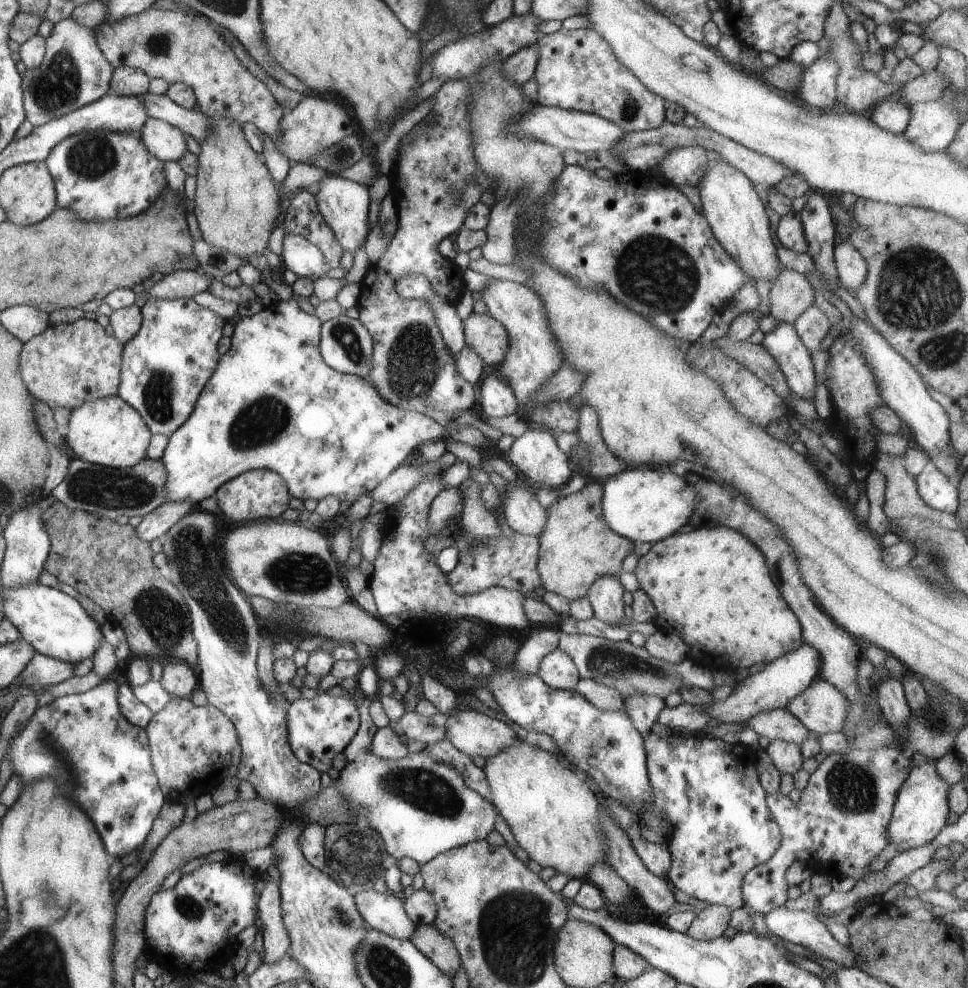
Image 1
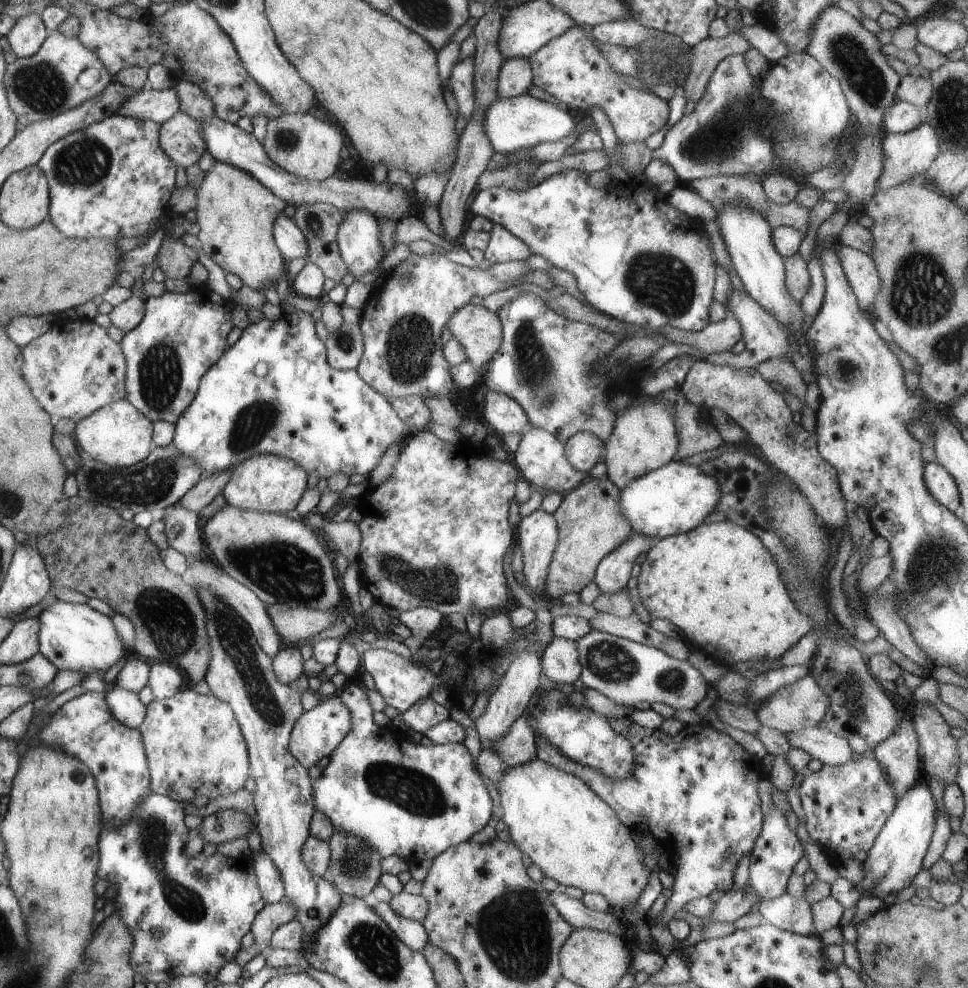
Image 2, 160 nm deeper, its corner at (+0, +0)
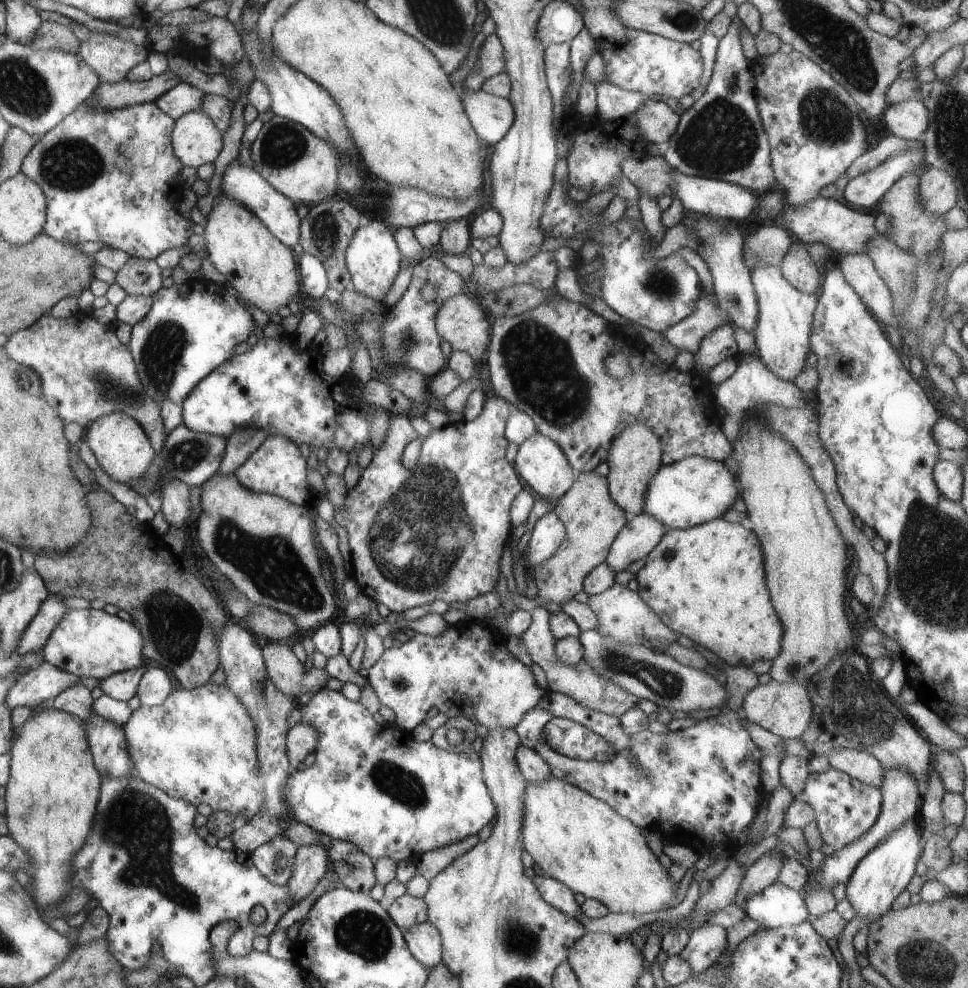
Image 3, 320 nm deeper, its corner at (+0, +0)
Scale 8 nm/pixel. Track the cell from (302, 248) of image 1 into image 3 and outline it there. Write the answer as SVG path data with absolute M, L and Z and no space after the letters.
M235 159L222 176L221 190L226 196L234 198L236 202L242 202L242 206L256 213L262 224L286 248L292 249L300 242L301 219L297 214L297 206L270 186L254 168L242 162L236 162Z

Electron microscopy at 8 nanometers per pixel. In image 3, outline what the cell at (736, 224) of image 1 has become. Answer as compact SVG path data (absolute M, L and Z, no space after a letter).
M756 266L751 271L752 286L759 307L758 326L754 330L759 360L781 380L794 383L804 368L810 350L813 315L818 296L799 292L782 275L778 266Z

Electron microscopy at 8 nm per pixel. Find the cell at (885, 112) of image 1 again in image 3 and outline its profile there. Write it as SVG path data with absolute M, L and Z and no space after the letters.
M908 100L888 105L882 120L890 135L918 141L928 129L928 114L921 100Z

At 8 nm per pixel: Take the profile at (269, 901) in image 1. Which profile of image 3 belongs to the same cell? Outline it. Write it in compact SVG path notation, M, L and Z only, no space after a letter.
M278 836L272 842L253 846L252 863L273 884L286 886L292 876L293 862L298 848L292 840Z

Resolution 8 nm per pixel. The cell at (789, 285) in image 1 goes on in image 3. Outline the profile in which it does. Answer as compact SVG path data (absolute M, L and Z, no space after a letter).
M794 242L786 256L780 262L782 275L789 284L792 284L799 292L810 295L821 295L823 278L814 264L814 258L808 252L809 244Z

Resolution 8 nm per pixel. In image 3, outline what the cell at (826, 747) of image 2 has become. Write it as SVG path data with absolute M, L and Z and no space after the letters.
M836 748L826 756L831 768L854 775L863 784L882 787L883 765L872 754L846 748Z

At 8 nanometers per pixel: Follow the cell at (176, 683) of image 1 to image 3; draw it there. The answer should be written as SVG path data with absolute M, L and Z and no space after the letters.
M150 668L146 670L137 696L143 706L157 706L165 703L172 694L172 678L162 668Z

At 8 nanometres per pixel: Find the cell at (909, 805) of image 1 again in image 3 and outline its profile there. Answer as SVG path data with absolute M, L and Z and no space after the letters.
M908 822L894 830L876 848L870 848L870 852L866 852L866 856L856 864L856 869L846 884L844 898L848 899L854 908L856 916L876 921L891 910L896 898L906 890L914 875L920 872L923 845L924 840L916 830L916 824Z

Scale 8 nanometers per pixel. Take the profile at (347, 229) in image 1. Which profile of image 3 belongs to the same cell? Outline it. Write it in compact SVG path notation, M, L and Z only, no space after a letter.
M370 217L369 222L354 232L352 242L346 248L345 260L351 276L351 288L363 296L382 302L392 288L394 278L400 273L402 258L392 230L382 220Z

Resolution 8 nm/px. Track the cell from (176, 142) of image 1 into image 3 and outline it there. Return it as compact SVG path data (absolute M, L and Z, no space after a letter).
M193 111L184 114L174 122L173 135L170 136L173 151L176 153L178 160L188 167L198 169L204 164L212 164L220 150L222 150L222 134L218 130L213 120L202 111Z

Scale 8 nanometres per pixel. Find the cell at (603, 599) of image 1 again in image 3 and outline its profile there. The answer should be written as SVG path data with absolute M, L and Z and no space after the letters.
M646 512L638 514L620 530L618 537L610 546L606 564L616 574L623 572L632 562L645 559L658 546L666 532L669 532L669 528L660 520L654 520L654 516Z

